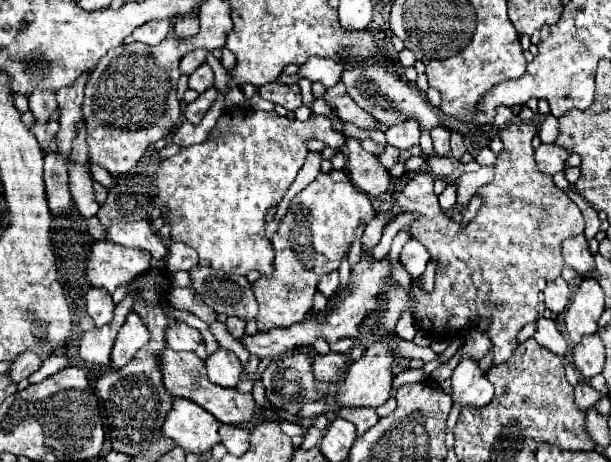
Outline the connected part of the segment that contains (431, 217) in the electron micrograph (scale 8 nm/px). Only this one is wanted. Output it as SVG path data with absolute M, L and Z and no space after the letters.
M508 125L498 131L498 137L504 143L504 151L498 155L498 165L494 173L494 181L480 187L480 195L484 199L482 207L478 209L476 217L462 227L460 223L454 223L448 219L438 205L438 197L432 191L432 177L430 175L418 175L414 177L398 195L396 205L402 207L402 211L418 211L420 219L414 221L406 231L412 233L414 239L422 241L426 249L430 251L432 257L438 259L438 269L436 269L436 287L430 295L426 295L422 289L418 289L412 283L414 299L410 299L408 291L402 289L398 283L392 283L390 289L386 291L384 297L384 313L380 317L380 323L386 331L394 331L394 325L404 309L414 309L414 319L418 327L426 335L436 335L436 339L444 339L446 333L456 333L466 329L474 319L486 317L492 321L488 333L492 337L492 351L494 351L494 363L504 363L516 349L518 345L518 331L526 325L532 323L540 317L538 313L538 279L544 277L546 281L554 281L562 267L564 259L560 253L560 243L568 237L580 235L584 231L584 221L580 209L566 197L562 189L558 189L552 181L552 177L544 175L538 171L536 161L534 161L534 147L532 147L532 137L536 135L534 125Z

